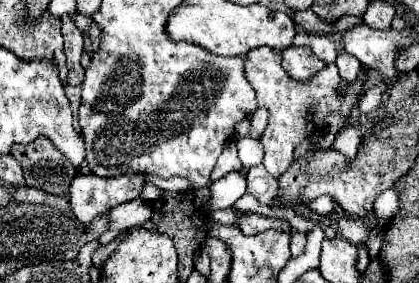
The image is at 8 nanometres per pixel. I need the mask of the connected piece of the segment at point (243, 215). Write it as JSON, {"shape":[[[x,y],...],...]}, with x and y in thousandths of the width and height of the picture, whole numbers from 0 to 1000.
{"shape":[[[566,742],[566,799],[580,827],[613,827],[613,820],[628,820],[637,806],[666,806],[666,813],[680,813],[680,806],[695,806],[680,777],[671,770],[652,770],[652,763],[618,763],[609,749],[580,749],[580,742]]]}

